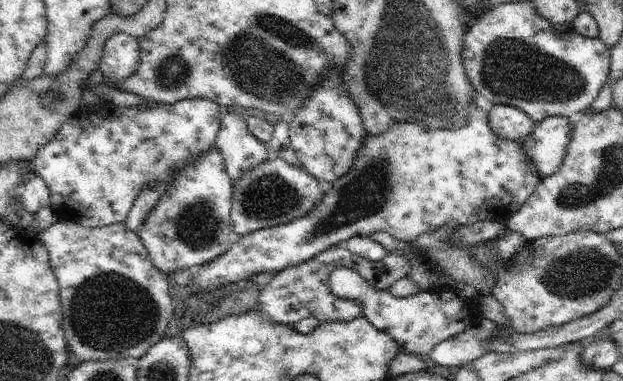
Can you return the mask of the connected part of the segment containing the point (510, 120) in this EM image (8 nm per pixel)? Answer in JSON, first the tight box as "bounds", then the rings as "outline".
{"bounds":[488,105,536,143],"outline":[[[493,105],[488,117],[488,126],[498,138],[518,143],[534,130],[536,124],[523,110],[506,105]]]}

